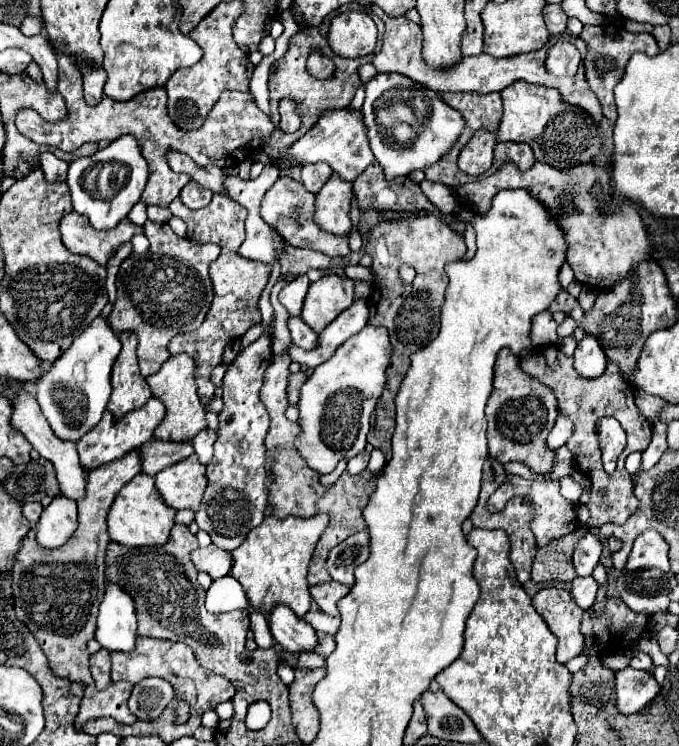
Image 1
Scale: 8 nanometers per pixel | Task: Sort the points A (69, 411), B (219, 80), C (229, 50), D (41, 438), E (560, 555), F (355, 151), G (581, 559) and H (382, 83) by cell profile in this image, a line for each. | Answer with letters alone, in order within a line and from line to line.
A
B C
D
E
F
G
H

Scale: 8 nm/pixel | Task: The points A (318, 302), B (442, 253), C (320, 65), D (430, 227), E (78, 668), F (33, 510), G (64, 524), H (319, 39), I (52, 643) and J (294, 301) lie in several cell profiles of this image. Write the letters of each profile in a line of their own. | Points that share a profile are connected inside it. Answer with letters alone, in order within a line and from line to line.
A
B D
C
E I
F
G
H
J

